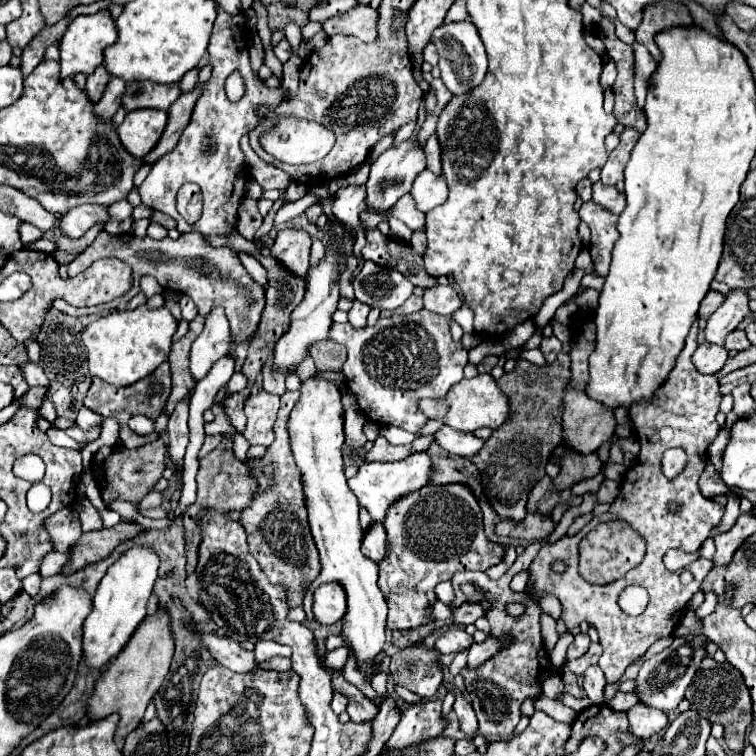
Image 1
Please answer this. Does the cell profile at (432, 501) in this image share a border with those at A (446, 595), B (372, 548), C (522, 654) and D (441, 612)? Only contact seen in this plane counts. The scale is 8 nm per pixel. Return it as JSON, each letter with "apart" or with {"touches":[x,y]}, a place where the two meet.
{"A":{"touches":[436,585]},"B":{"touches":[386,542]},"C":{"touches":[466,570]},"D":{"touches":[429,611]}}

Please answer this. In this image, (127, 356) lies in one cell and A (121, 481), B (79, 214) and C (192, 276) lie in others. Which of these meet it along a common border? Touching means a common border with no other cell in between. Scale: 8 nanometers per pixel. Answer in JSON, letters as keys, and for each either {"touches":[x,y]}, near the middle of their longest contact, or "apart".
{"A":"apart","B":"apart","C":{"touches":[112,310]}}

